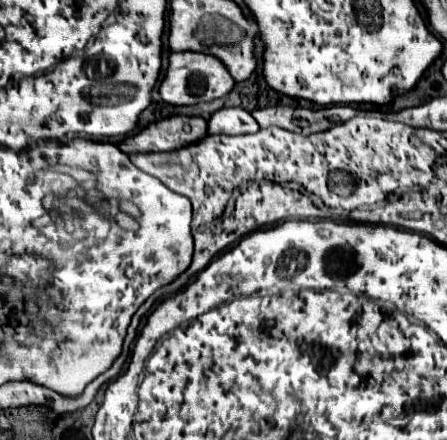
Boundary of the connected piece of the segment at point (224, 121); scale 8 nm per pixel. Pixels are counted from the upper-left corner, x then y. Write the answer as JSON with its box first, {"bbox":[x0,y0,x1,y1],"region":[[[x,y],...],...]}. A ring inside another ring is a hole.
{"bbox":[209,107,259,135],"region":[[[225,107],[211,115],[209,133],[215,135],[245,135],[245,133],[257,133],[259,123],[253,119],[253,115],[241,107]]]}

